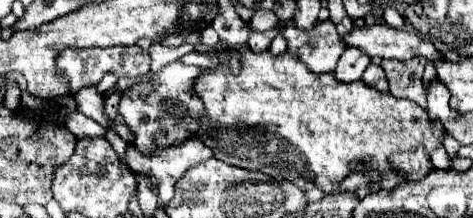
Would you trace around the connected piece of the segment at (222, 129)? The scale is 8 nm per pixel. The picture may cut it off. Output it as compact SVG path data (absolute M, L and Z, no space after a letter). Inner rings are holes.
M190 35L190 45L196 47L202 55L214 55L220 63L218 67L206 69L194 81L194 95L198 95L204 103L204 113L200 117L202 127L198 129L198 137L202 143L218 147L218 159L226 161L228 165L242 167L248 171L260 171L270 175L272 179L288 179L302 191L308 189L308 183L322 189L324 193L332 193L338 189L338 183L348 177L350 173L360 173L364 169L376 169L382 175L380 187L394 189L396 185L404 183L402 175L388 165L388 155L400 149L412 149L418 143L424 143L426 149L434 149L442 141L442 125L432 121L428 113L418 107L414 101L396 99L390 93L380 93L364 81L354 83L340 83L334 73L312 73L298 57L292 53L272 55L270 49L254 53L248 45L244 47L228 47L214 51L214 47L206 47L200 41L200 35ZM228 59L240 59L240 73L234 75L228 69ZM362 157L372 157L372 161L364 167L350 169Z

